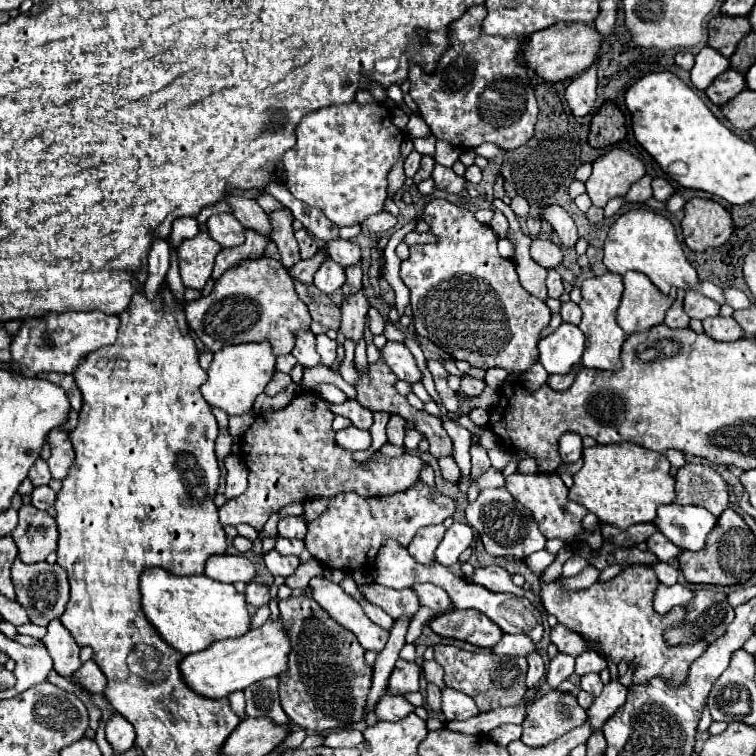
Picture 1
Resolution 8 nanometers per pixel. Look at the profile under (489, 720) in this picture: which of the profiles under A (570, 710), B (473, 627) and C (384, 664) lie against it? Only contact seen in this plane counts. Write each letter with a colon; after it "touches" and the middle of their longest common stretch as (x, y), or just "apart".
A: touches (525, 715)
B: apart
C: apart

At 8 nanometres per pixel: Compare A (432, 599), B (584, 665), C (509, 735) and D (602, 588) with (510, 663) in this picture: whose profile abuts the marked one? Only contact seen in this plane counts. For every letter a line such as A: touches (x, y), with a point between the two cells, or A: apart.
A: apart
B: apart
C: apart
D: apart

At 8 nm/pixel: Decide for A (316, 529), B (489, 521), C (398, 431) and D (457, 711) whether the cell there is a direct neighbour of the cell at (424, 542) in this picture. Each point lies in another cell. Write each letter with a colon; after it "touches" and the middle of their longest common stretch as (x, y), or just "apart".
A: touches (422, 527)
B: apart
C: apart
D: apart

